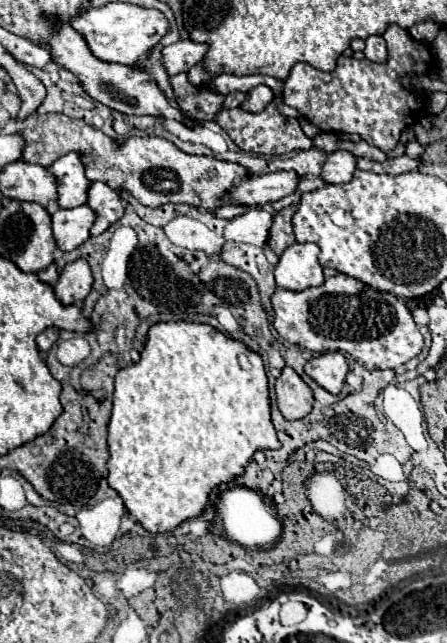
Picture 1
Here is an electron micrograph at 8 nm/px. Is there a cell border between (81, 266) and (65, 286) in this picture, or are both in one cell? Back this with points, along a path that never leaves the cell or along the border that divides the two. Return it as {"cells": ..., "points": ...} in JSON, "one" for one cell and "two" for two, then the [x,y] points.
{"cells":"one","points":[[67,274]]}

